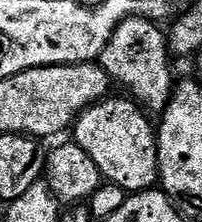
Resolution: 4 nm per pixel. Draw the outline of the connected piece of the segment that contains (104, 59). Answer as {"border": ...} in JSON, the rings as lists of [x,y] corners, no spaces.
{"border":[[[127,19],[110,37],[106,49],[102,49],[98,60],[100,67],[107,73],[109,80],[120,87],[125,87],[133,103],[140,104],[145,112],[163,113],[172,96],[174,78],[170,43],[162,32],[161,24],[151,23],[148,19]]]}

